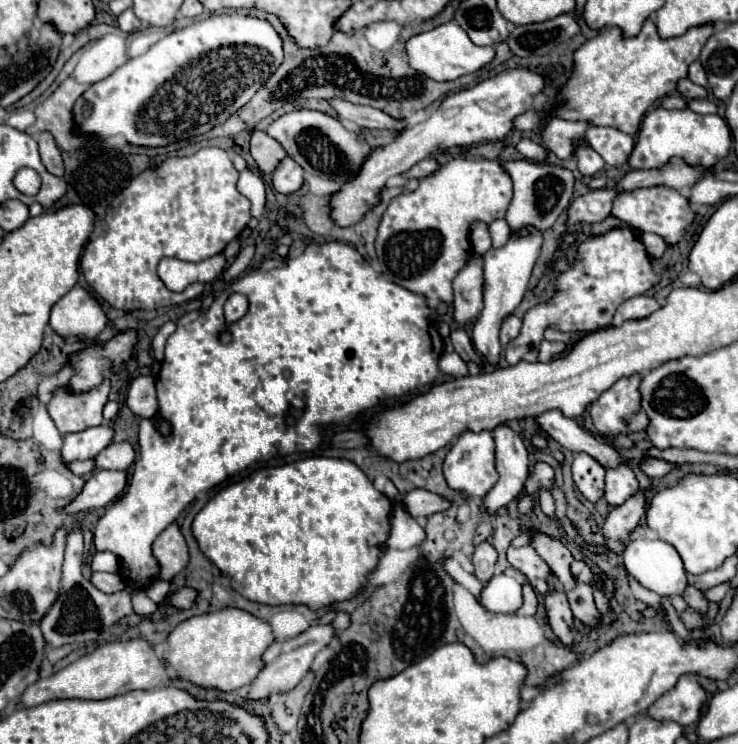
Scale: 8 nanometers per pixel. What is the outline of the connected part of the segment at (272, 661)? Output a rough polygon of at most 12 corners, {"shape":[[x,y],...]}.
{"shape":[[311,625],[275,641],[249,699],[293,689],[315,655],[335,639],[333,625]]}

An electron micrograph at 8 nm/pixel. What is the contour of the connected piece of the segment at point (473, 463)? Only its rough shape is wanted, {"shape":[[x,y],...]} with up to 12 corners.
{"shape":[[465,431],[443,475],[465,499],[497,483],[493,435]]}

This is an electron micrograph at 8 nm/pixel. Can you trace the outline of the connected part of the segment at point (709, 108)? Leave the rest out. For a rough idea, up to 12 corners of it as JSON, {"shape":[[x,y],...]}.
{"shape":[[691,99],[687,107],[695,113],[717,113],[707,99]]}

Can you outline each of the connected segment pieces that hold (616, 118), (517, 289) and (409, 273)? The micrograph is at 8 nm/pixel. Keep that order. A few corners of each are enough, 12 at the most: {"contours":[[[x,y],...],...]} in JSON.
{"contours":[[[619,27],[575,51],[555,115],[635,135],[713,29]],[[533,225],[483,255],[485,307],[473,347],[499,361],[501,323],[521,303],[543,233]],[[465,156],[391,199],[385,279],[431,307],[471,255],[469,225],[505,217],[499,161]]]}

